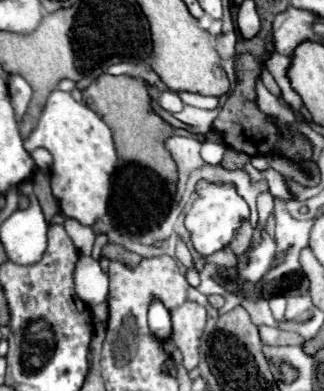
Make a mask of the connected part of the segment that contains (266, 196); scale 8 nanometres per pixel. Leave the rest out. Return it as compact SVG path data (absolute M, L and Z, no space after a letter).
M262 191L258 195L258 225L256 225L256 231L262 231L266 227L266 221L272 213L273 206L274 197L268 191Z

